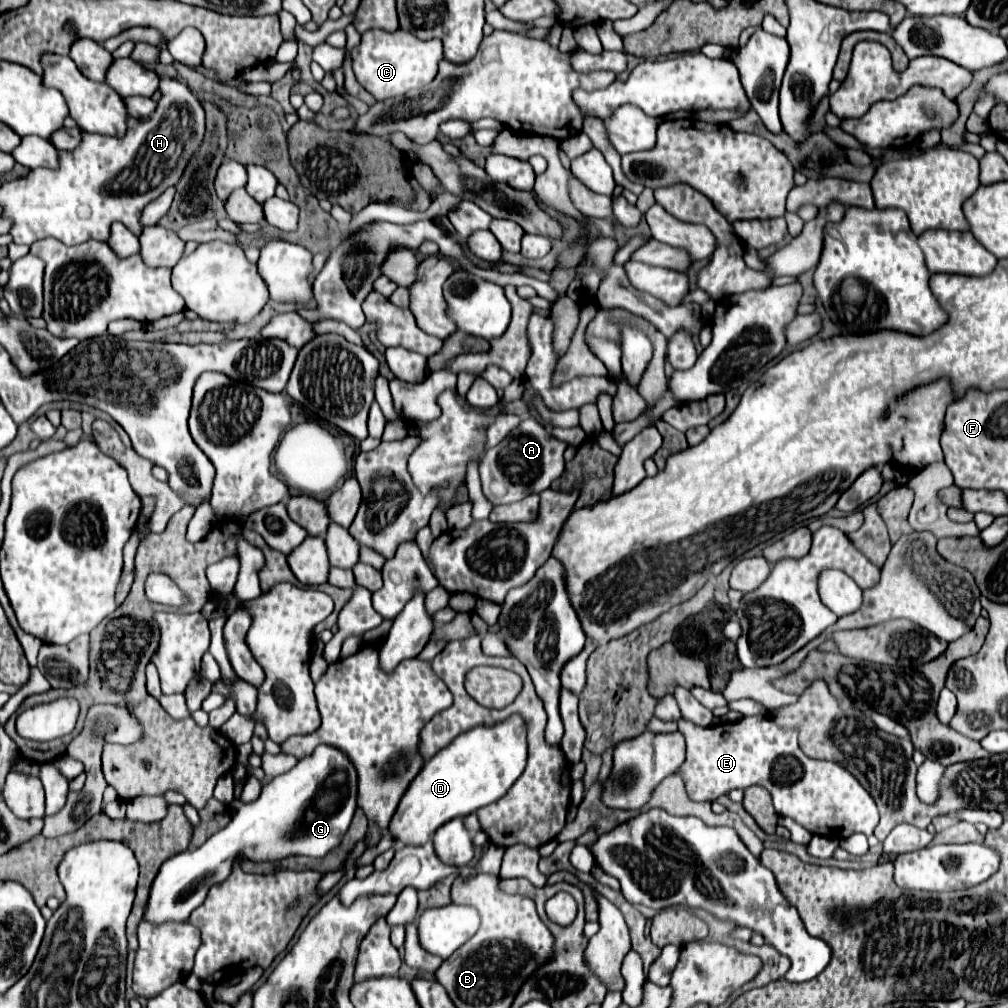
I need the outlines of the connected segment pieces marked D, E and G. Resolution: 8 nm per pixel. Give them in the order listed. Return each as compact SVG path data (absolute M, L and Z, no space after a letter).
M510 716L508 720L492 728L480 726L464 732L462 736L456 736L446 748L442 748L442 752L436 752L422 766L422 772L418 772L418 776L410 782L410 788L406 788L402 800L398 802L398 808L388 828L388 832L394 838L394 848L398 850L402 846L422 846L448 820L468 816L478 808L500 800L516 782L516 778L524 772L524 768L526 768L526 724L520 716Z
M744 716L738 722L718 722L710 728L698 728L690 724L690 720L680 718L678 730L686 738L686 760L676 774L682 776L690 800L712 802L718 796L730 792L732 788L744 790L752 784L758 784L772 794L776 814L796 820L812 834L834 836L836 840L844 840L856 832L864 832L866 836L870 836L878 824L878 808L872 796L862 788L862 784L836 762L808 758L798 746L798 732L794 728L784 730L770 722L766 716Z
M320 744L294 768L264 784L258 800L250 804L234 800L230 804L232 822L224 830L210 836L200 848L168 858L152 882L144 920L152 924L188 920L190 912L204 902L208 888L226 880L236 858L256 862L276 862L290 854L324 858L340 844L350 826L358 796L356 788L358 774L350 758L338 748Z

